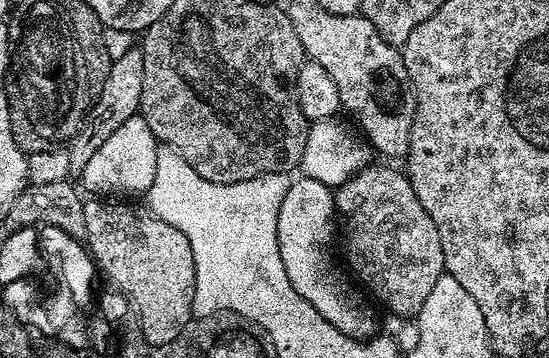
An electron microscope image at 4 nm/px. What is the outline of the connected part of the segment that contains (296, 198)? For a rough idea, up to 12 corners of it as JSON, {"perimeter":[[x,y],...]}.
{"perimeter":[[295,178],[276,221],[292,289],[348,337],[375,334],[334,264],[334,191]]}

